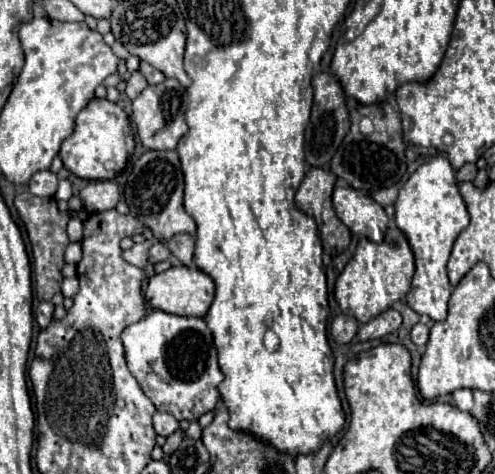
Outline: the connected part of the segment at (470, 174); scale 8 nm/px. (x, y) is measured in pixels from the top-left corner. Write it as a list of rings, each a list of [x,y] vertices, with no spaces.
[[[464,164],[464,166],[456,172],[456,180],[458,180],[460,184],[474,180],[474,176],[476,176],[476,164]]]

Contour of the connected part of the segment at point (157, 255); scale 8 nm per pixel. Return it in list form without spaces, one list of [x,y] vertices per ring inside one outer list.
[[[154,242],[154,244],[150,246],[150,264],[156,264],[156,262],[168,260],[168,258],[170,258],[170,250],[166,248],[166,244]]]

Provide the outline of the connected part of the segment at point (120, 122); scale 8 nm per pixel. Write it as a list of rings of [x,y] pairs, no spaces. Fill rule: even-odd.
[[[94,98],[76,116],[74,134],[62,142],[60,158],[64,166],[84,180],[114,180],[134,154],[136,142],[128,114],[114,102]]]

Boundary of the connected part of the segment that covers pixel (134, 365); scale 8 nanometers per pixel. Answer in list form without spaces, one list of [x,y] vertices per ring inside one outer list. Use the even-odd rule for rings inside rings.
[[[152,310],[140,322],[124,328],[122,342],[128,370],[134,374],[144,394],[154,402],[156,410],[168,412],[180,422],[198,420],[202,414],[214,410],[220,398],[218,384],[224,376],[216,360],[212,332],[204,318]]]

